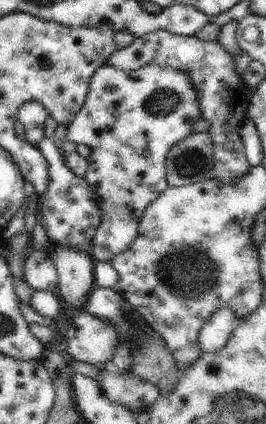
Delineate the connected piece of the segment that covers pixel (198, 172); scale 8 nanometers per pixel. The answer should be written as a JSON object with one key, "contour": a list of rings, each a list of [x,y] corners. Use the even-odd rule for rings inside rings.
{"contour":[[[210,131],[192,133],[174,144],[165,164],[167,180],[172,186],[186,186],[214,178],[214,144]]]}

